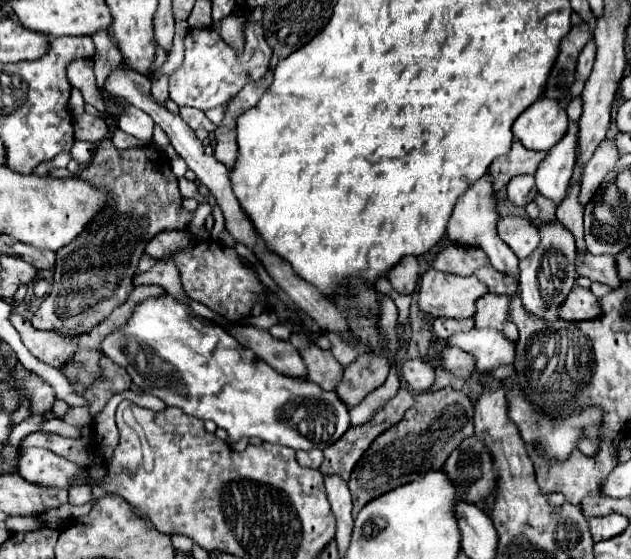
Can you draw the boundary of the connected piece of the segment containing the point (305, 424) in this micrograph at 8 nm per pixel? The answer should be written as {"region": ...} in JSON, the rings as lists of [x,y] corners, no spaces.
{"region":[[[165,295],[159,299],[147,299],[141,303],[127,327],[115,337],[107,337],[101,351],[115,359],[127,369],[133,383],[137,383],[145,393],[159,397],[165,405],[183,409],[187,415],[197,419],[211,419],[217,427],[229,433],[229,441],[241,437],[259,437],[267,443],[287,445],[291,449],[325,449],[335,443],[351,425],[347,405],[337,397],[335,391],[325,391],[319,385],[301,379],[281,375],[267,363],[255,357],[255,353],[243,347],[237,339],[227,335],[227,331],[203,317],[185,317],[187,305]]]}

